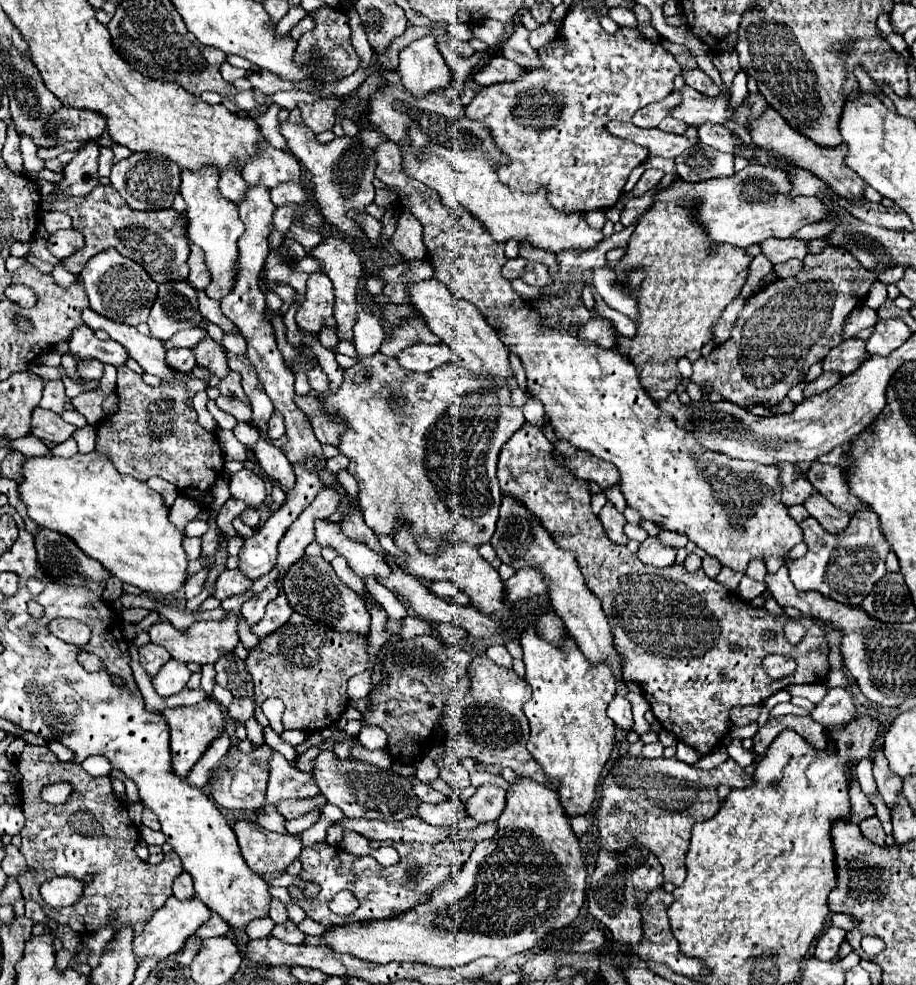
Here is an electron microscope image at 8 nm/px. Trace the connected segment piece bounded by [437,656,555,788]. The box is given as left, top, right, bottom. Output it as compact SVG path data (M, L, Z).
M475 656L469 666L469 674L471 674L471 682L473 682L469 696L461 698L461 700L451 700L443 710L443 728L447 730L449 736L447 736L447 744L445 744L445 756L437 764L445 766L445 764L455 764L457 760L463 760L463 758L477 758L483 764L509 766L515 774L529 776L549 788L555 788L555 786L551 786L551 782L547 782L541 766L537 766L535 758L525 748L525 742L529 738L529 724L523 714L523 704L531 698L529 684L525 680L521 680L513 670L493 664L487 656Z

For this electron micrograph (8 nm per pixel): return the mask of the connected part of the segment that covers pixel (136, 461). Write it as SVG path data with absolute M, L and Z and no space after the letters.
M127 366L119 368L117 390L115 390L115 394L119 398L119 410L97 426L95 450L101 454L107 454L107 458L111 458L111 462L119 470L119 474L133 476L135 480L143 480L143 482L149 480L151 476L159 476L163 480L173 482L179 488L179 492L187 494L193 500L207 494L209 488L213 486L217 474L223 470L221 448L219 448L219 444L215 444L215 436L197 424L197 412L191 406L191 398L195 396L195 392L207 388L207 376L209 376L209 370L195 366L193 378L189 378L187 382L181 382L181 384L173 382L173 386L159 384L155 388L155 386L145 384L143 378L139 374L135 374L133 370L129 370Z

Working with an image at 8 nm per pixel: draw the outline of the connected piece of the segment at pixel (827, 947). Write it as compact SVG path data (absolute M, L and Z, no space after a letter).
M833 926L827 928L827 930L821 934L821 938L819 938L817 946L815 946L815 958L823 960L823 962L829 962L831 958L837 956L839 944L841 944L843 940L845 940L845 930L833 928Z

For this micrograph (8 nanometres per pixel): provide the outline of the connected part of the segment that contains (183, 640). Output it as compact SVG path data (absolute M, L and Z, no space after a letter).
M227 614L225 622L195 622L195 624L191 624L191 628L187 632L179 632L171 626L171 622L159 620L157 624L153 624L149 628L149 636L151 636L151 642L167 648L171 658L175 658L179 662L213 664L221 654L227 654L237 646L237 642L239 642L237 620L239 620L239 614Z

